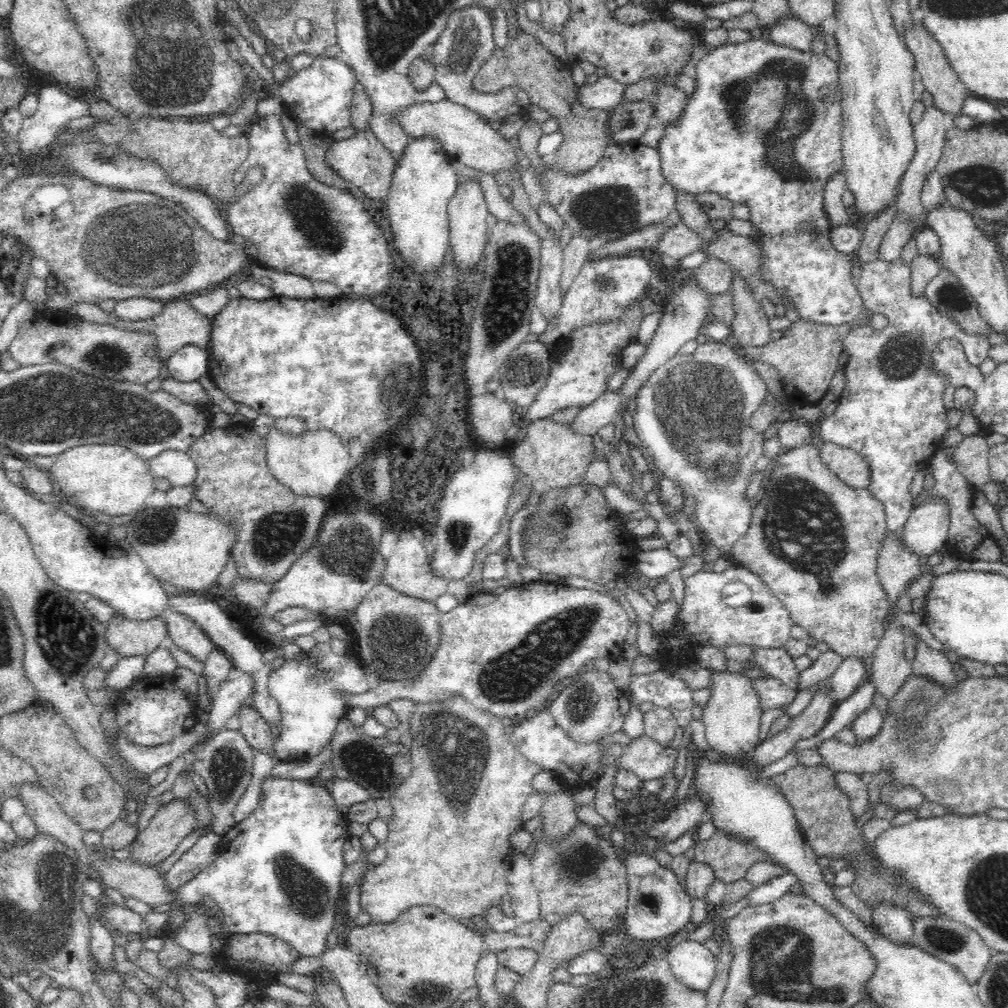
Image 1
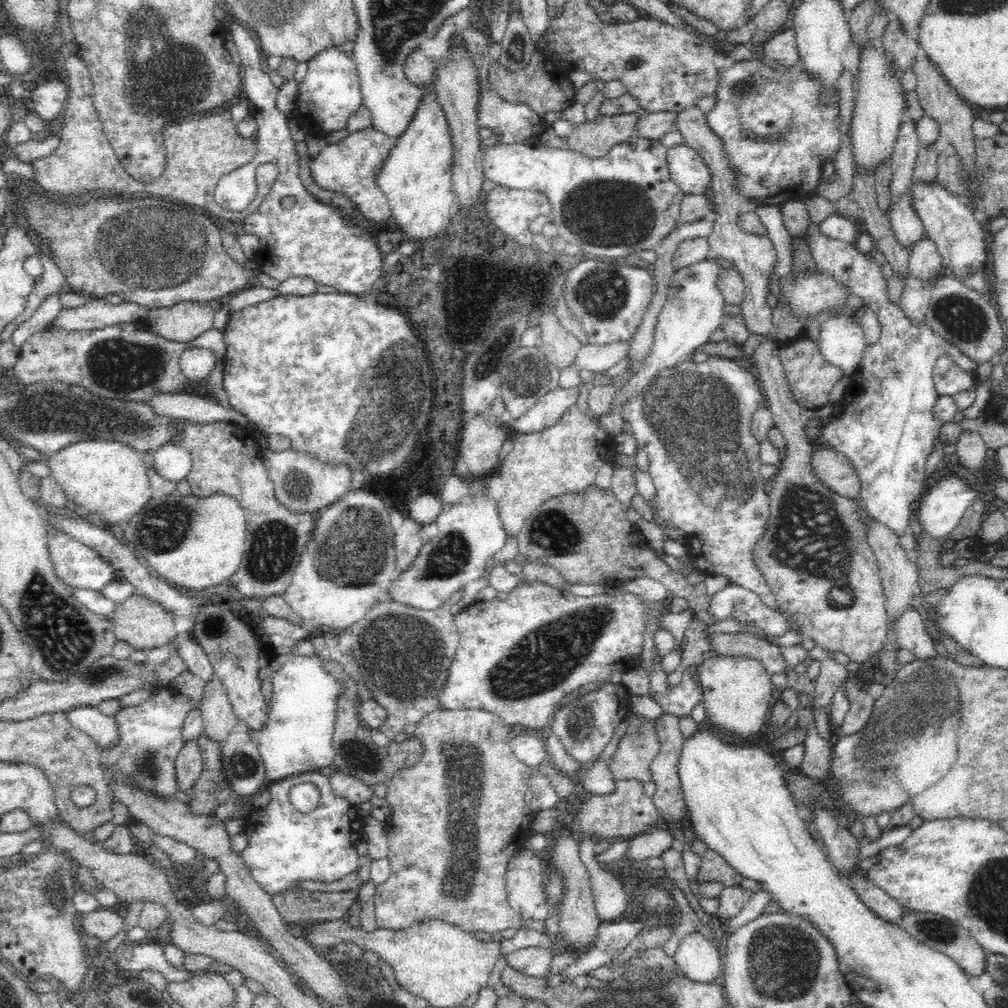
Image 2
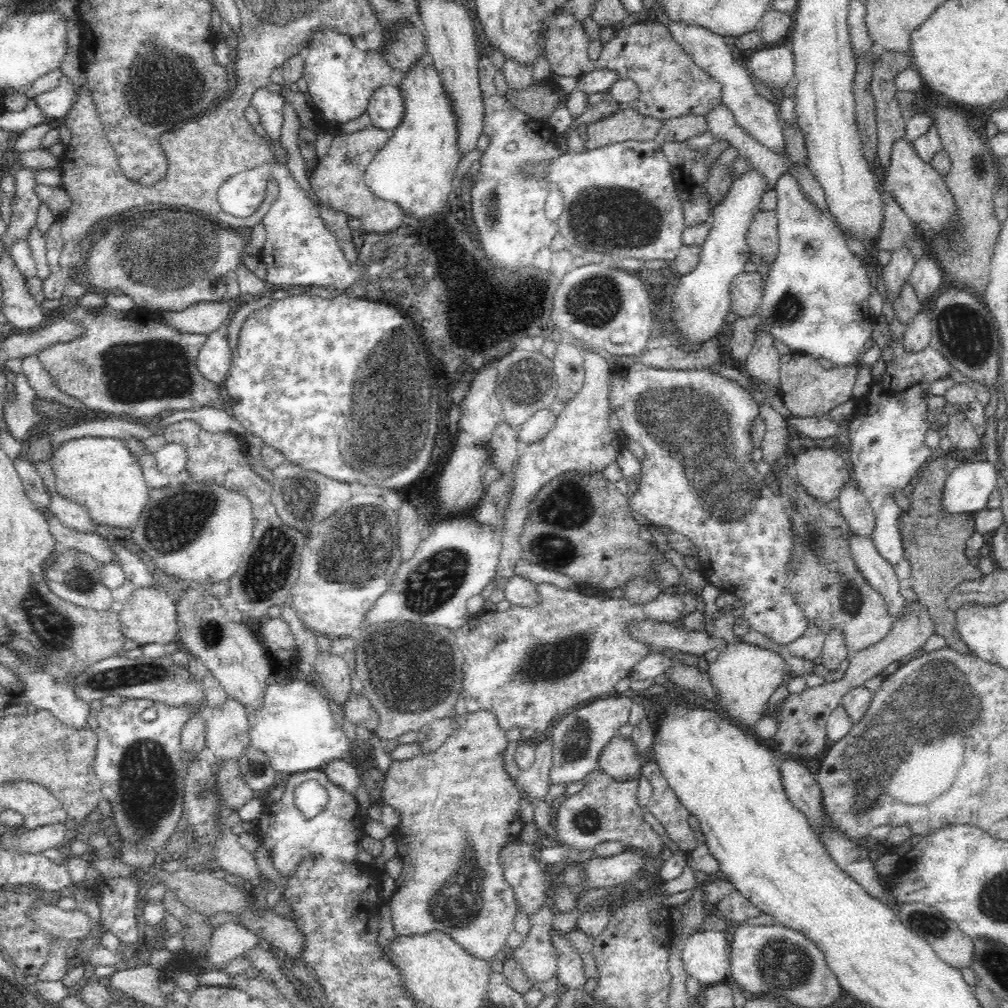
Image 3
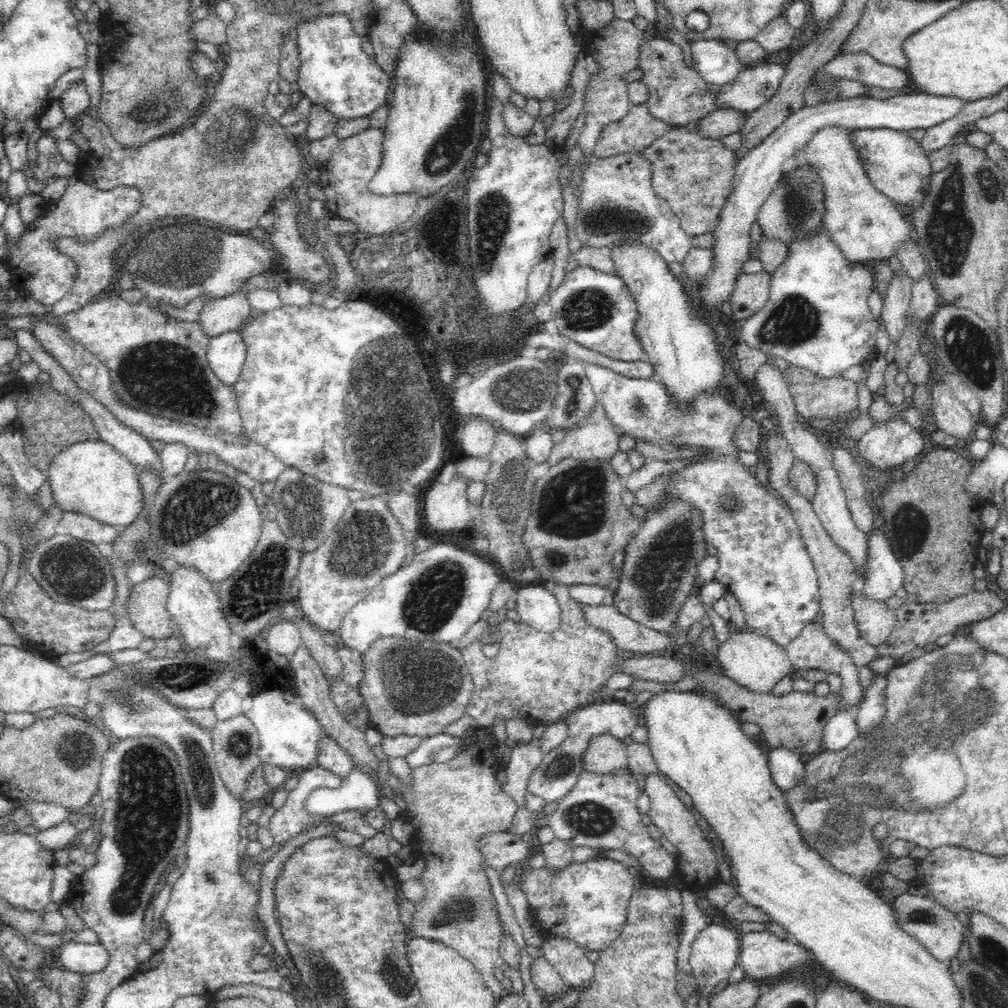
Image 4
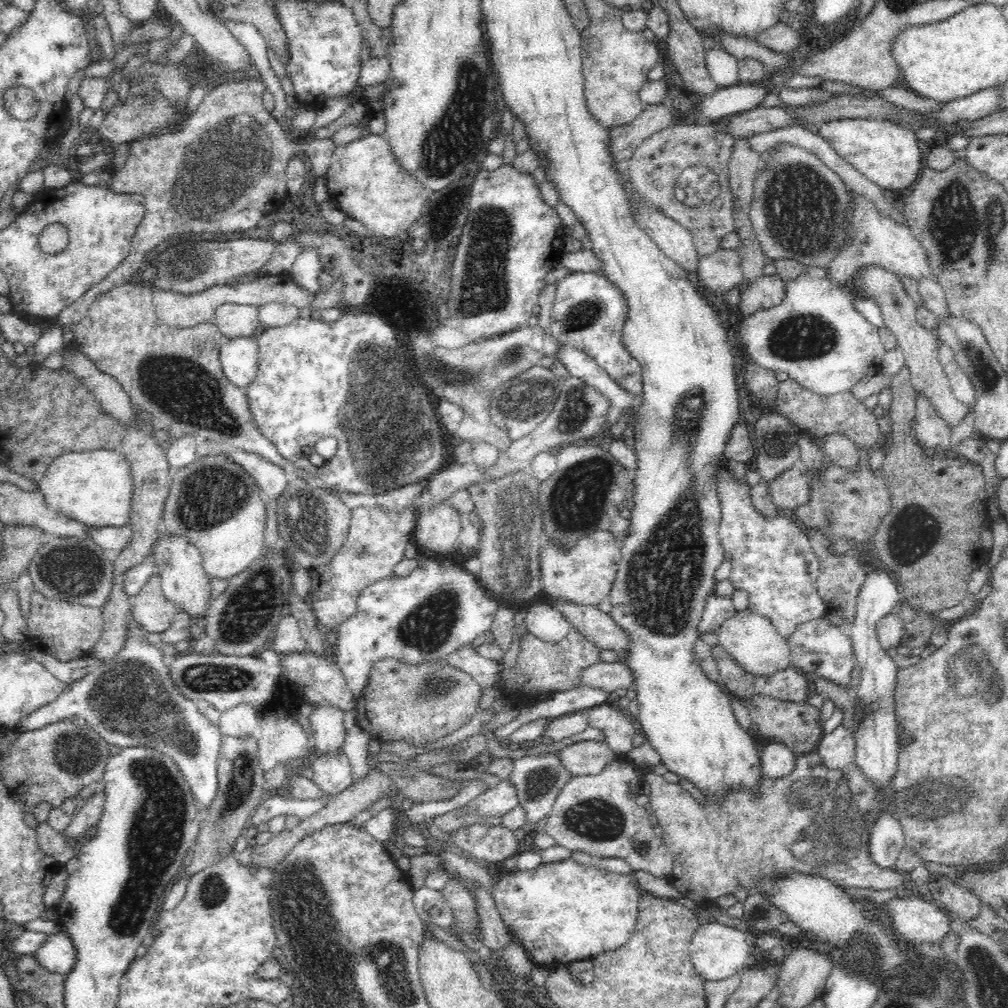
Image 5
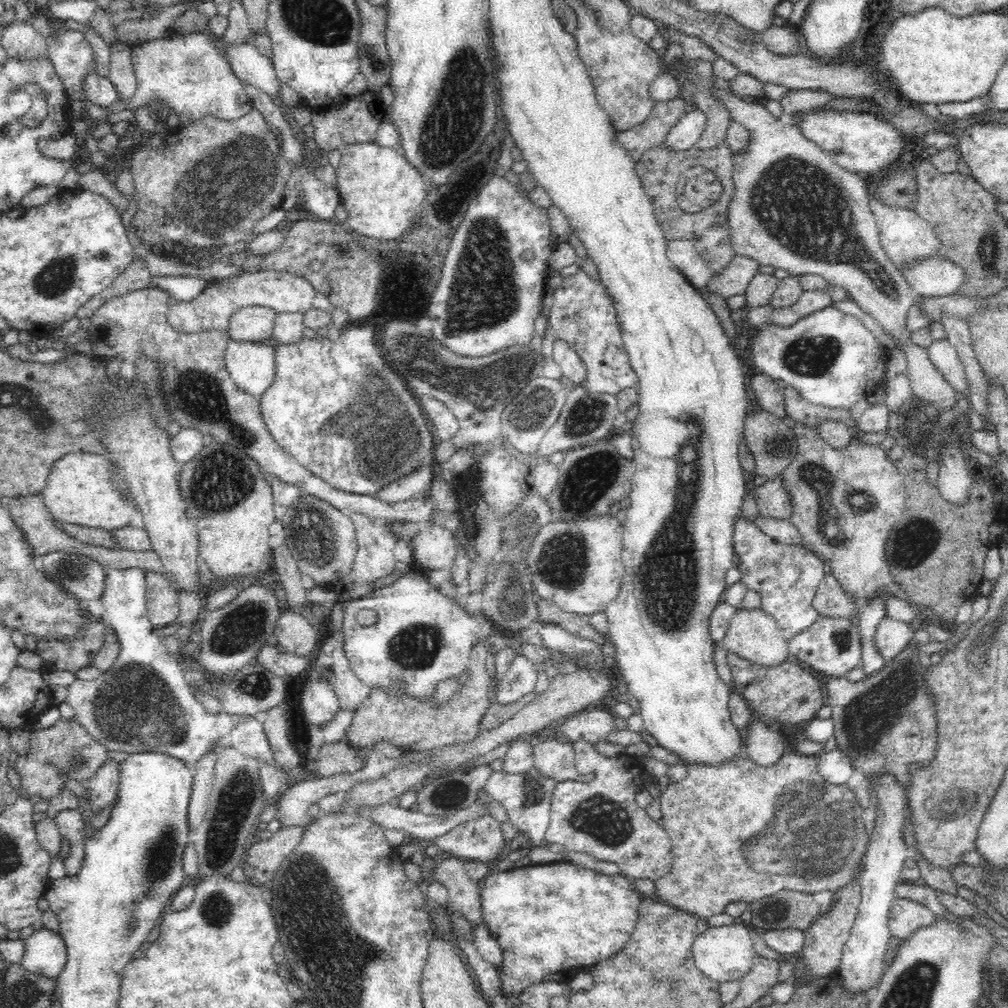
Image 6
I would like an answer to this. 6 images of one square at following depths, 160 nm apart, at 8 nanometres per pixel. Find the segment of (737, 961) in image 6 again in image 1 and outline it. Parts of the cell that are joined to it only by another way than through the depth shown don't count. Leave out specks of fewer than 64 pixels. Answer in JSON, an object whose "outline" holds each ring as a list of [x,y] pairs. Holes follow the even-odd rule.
{"outline":[[[688,939],[671,948],[667,961],[676,980],[694,991],[706,993],[717,974],[717,955],[695,940]]]}

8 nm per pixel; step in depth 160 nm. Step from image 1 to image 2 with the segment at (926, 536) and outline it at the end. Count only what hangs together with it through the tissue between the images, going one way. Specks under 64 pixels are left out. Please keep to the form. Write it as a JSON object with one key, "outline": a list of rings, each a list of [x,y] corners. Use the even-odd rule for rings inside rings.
{"outline":[[[955,473],[946,475],[921,499],[919,522],[922,532],[932,538],[947,537],[960,522],[963,514],[980,498],[975,490]]]}

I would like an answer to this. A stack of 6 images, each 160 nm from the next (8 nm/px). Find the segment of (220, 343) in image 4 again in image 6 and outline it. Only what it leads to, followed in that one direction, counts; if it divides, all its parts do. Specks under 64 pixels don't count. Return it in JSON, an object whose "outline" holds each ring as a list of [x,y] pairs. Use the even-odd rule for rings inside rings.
{"outline":[[[230,339],[225,363],[240,390],[259,398],[276,376],[274,349],[270,342],[240,342]]]}

